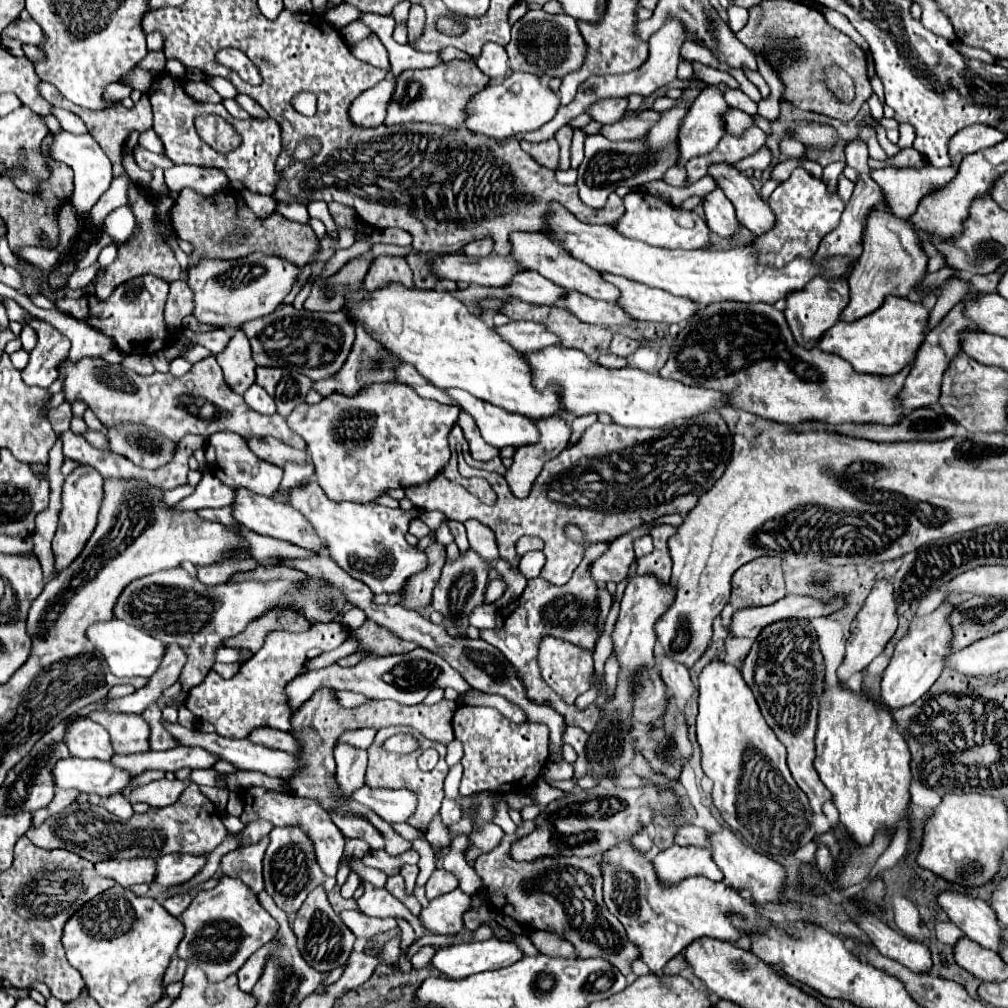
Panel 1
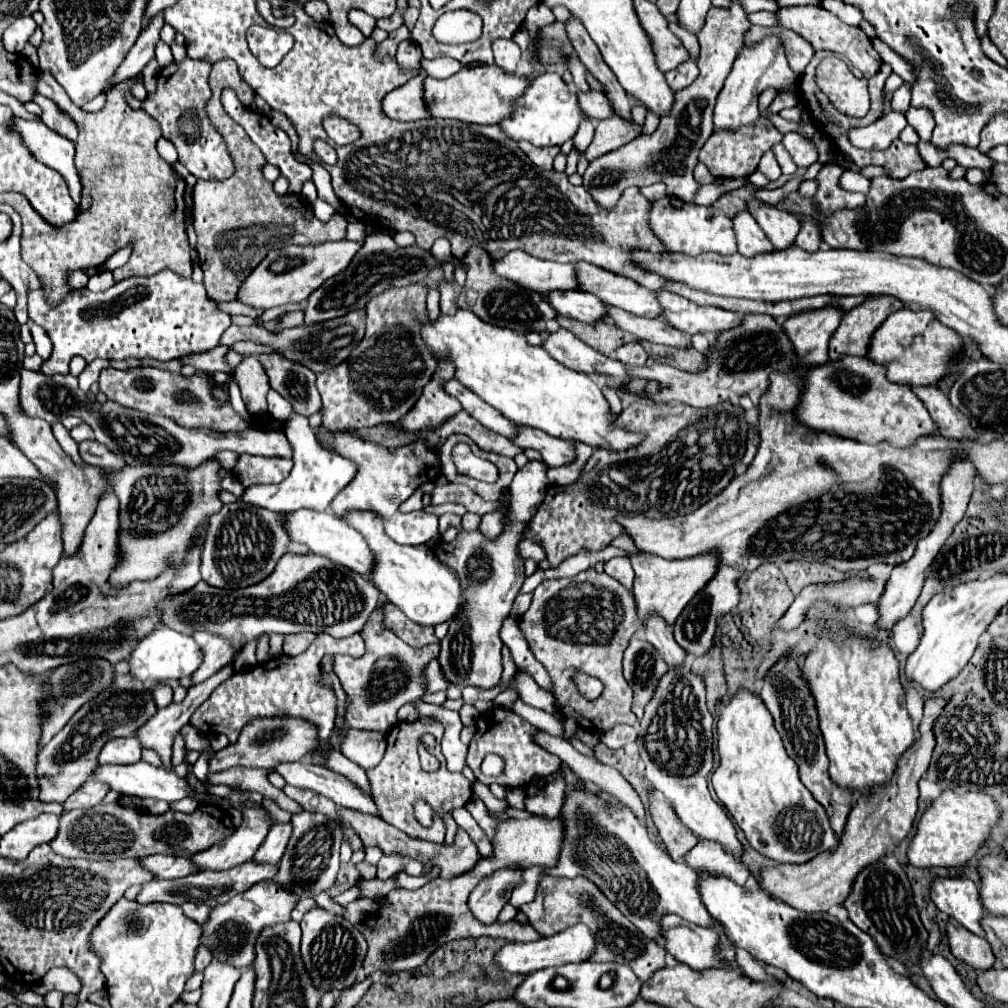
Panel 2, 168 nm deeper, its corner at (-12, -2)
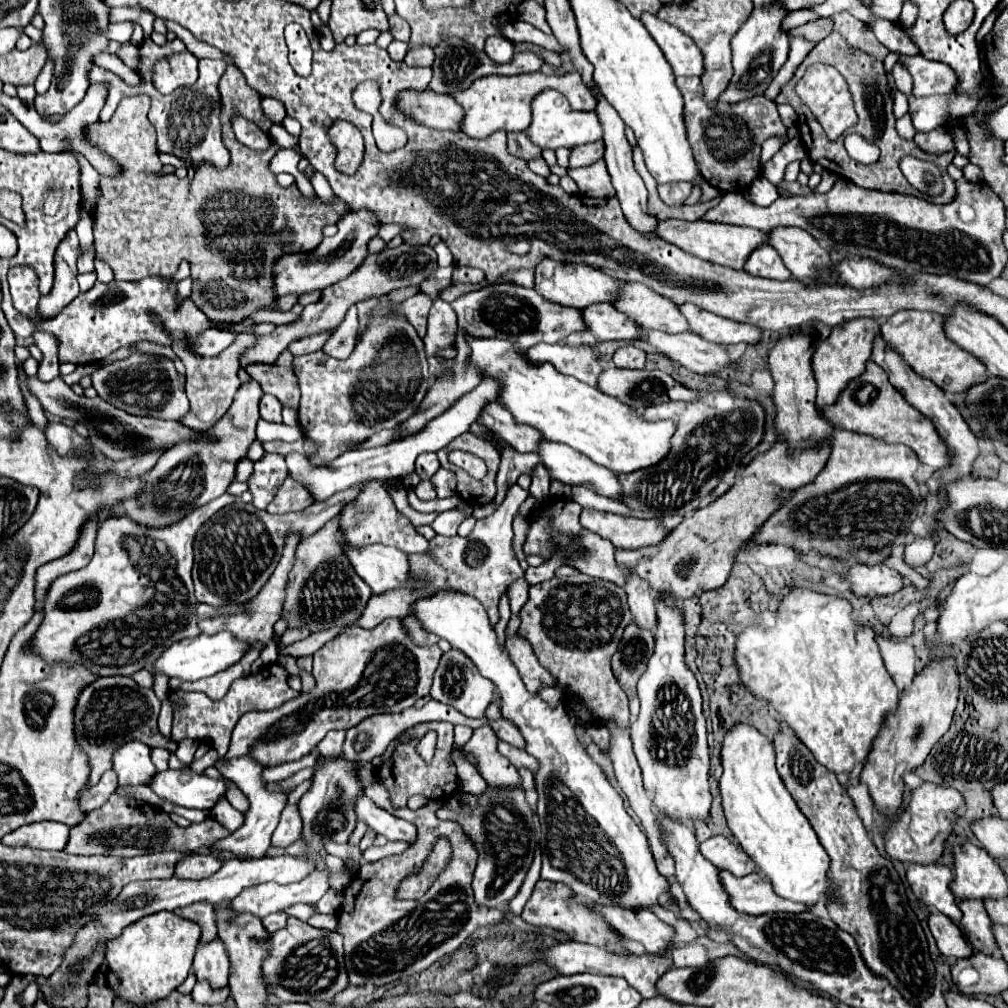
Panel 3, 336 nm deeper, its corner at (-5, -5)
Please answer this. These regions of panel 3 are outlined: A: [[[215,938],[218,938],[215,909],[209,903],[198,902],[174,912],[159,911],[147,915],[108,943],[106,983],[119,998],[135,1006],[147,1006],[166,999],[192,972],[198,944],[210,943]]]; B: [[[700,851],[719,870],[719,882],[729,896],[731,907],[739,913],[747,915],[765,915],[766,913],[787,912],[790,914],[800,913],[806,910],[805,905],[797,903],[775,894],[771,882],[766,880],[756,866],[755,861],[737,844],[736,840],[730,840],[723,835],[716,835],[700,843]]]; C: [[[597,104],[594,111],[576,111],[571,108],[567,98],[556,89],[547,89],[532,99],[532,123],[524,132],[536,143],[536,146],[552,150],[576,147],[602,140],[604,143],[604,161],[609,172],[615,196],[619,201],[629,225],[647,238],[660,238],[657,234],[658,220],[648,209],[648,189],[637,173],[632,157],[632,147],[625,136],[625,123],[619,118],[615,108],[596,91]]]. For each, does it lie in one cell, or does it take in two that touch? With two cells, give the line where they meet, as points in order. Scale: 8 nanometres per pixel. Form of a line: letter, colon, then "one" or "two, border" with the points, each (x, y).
A: two, border (173, 912), (178, 916), (192, 920), (200, 928), (200, 943)
B: two, border (720, 869), (728, 870), (736, 876), (743, 876), (756, 871)
C: two, border (595, 110), (602, 127), (602, 139)

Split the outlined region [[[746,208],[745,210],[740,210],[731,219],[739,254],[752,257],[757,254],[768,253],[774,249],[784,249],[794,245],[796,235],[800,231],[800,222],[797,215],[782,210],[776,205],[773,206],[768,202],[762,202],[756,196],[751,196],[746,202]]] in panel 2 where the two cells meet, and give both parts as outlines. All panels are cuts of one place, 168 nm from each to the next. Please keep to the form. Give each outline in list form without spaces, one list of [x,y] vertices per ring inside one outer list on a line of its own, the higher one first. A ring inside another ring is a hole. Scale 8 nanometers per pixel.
[[[751,196],[746,202],[746,208],[765,232],[772,247],[784,249],[794,245],[796,235],[800,231],[797,215],[768,202],[762,202],[756,196]]]
[[[747,209],[740,210],[731,220],[737,251],[742,256],[752,257],[775,249]]]

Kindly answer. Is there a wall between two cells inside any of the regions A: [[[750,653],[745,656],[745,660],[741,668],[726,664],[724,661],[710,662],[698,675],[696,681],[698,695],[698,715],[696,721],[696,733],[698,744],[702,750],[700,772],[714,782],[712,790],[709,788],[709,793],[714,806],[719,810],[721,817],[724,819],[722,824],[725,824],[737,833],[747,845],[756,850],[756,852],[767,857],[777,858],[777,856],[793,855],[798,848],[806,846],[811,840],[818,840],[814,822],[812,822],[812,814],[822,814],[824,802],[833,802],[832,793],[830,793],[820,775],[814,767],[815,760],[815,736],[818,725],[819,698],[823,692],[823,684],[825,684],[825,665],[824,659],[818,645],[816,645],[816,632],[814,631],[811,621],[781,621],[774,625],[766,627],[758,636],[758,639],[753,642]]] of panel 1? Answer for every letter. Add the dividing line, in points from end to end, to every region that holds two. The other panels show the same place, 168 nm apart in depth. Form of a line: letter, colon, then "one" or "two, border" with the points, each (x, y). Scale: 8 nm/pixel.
A: two, border (740, 668), (763, 719), (785, 748), (786, 765), (795, 783), (815, 812)

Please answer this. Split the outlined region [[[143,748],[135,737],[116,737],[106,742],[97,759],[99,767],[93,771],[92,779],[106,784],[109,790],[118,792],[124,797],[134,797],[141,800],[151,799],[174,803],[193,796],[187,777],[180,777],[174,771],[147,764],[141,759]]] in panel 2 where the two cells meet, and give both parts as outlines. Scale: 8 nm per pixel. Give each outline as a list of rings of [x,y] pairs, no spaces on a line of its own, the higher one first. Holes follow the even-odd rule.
[[[116,737],[106,742],[99,752],[99,764],[132,764],[141,760],[143,748],[135,737]]]
[[[142,759],[132,764],[99,764],[99,767],[93,771],[92,779],[101,781],[108,786],[109,790],[118,792],[121,796],[141,800],[151,799],[174,803],[185,799],[186,796],[193,796],[187,777],[180,777],[174,771],[166,771],[164,768],[147,764]]]

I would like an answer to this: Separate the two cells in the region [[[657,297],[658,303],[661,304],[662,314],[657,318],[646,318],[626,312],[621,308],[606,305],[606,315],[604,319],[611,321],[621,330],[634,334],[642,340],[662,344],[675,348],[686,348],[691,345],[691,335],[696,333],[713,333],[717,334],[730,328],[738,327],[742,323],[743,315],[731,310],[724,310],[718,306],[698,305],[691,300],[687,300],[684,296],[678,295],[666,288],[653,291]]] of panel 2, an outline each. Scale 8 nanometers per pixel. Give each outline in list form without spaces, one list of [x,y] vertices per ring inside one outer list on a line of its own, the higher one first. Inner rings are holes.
[[[666,288],[653,291],[661,304],[661,317],[686,335],[717,334],[742,323],[743,315],[718,306],[698,305]]]
[[[606,305],[604,319],[611,321],[621,330],[648,342],[675,348],[686,348],[691,345],[691,335],[686,335],[677,328],[673,328],[662,317],[646,318],[615,306]]]

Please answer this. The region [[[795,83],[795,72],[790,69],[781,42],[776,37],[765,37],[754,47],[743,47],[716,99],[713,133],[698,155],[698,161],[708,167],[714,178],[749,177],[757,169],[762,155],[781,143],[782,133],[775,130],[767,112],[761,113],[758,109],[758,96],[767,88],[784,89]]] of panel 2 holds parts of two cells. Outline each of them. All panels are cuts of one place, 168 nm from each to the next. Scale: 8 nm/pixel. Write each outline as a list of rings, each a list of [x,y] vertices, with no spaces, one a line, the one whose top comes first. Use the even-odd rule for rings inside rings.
[[[765,37],[754,47],[743,47],[716,99],[713,109],[713,133],[720,130],[734,131],[741,126],[758,122],[761,115],[758,109],[759,94],[767,88],[784,89],[795,83],[795,72],[790,69],[781,42],[776,37]]]
[[[767,112],[761,113],[758,122],[754,124],[741,126],[734,131],[720,130],[720,132],[712,133],[700,150],[698,161],[708,167],[714,178],[749,177],[757,169],[762,155],[767,150],[771,150],[774,145],[781,143],[782,139],[782,133],[775,130],[775,126],[767,117]]]

